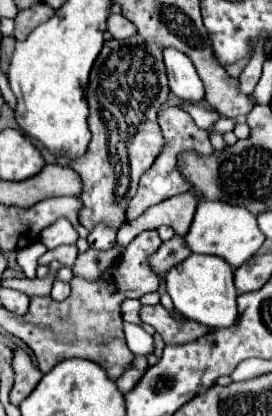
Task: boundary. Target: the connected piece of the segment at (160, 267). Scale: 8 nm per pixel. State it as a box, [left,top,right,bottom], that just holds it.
[150,235,192,277]

